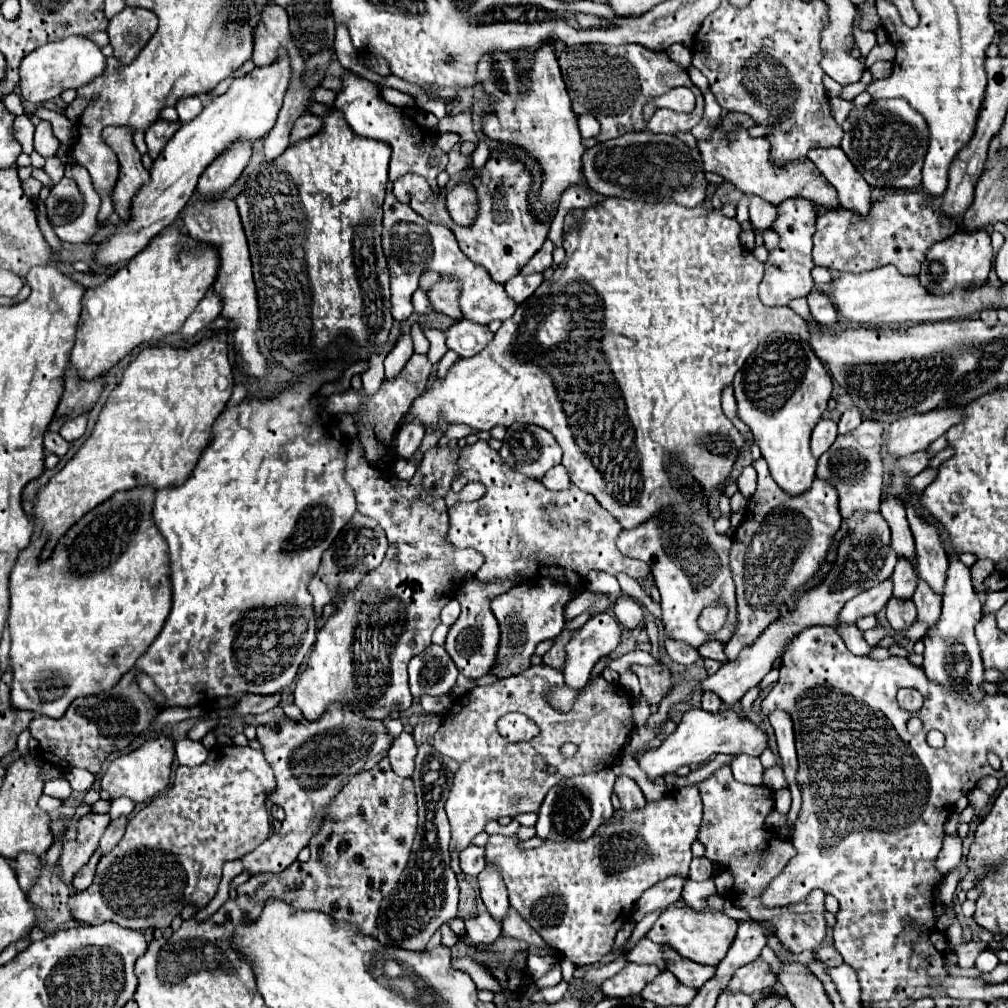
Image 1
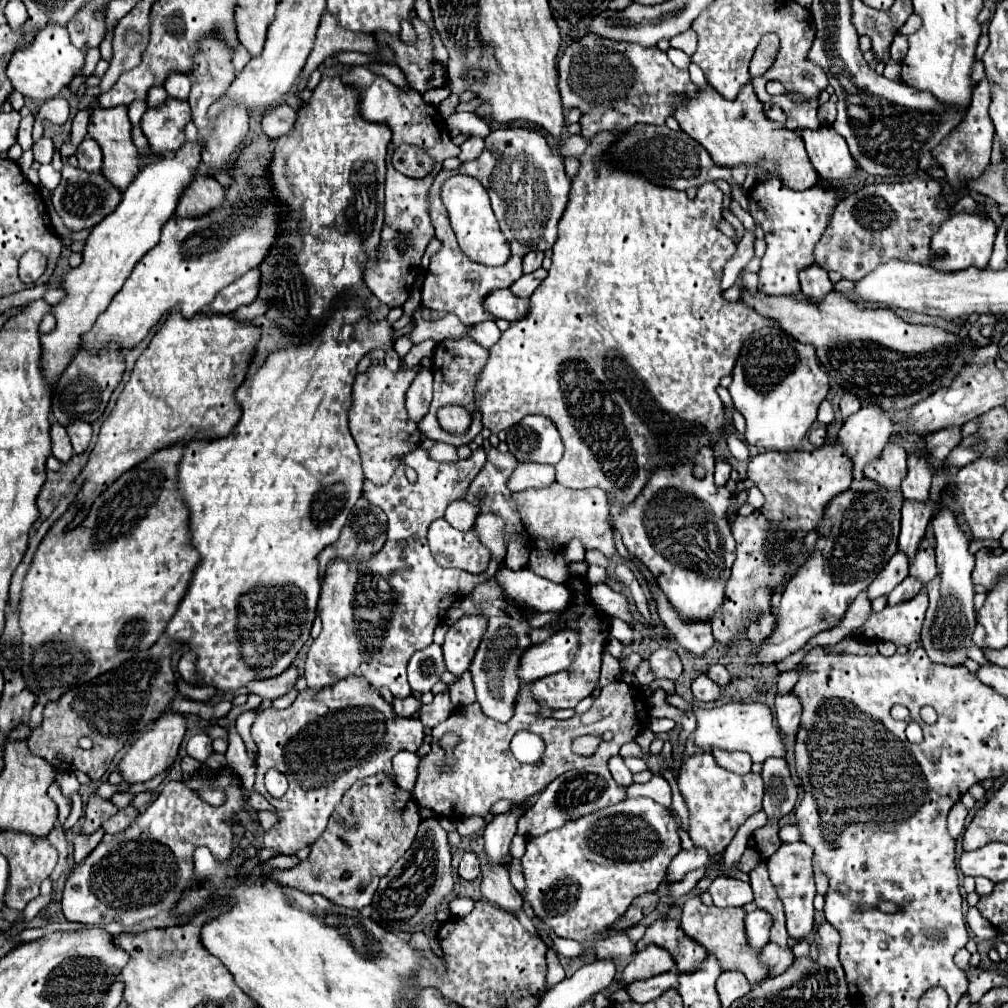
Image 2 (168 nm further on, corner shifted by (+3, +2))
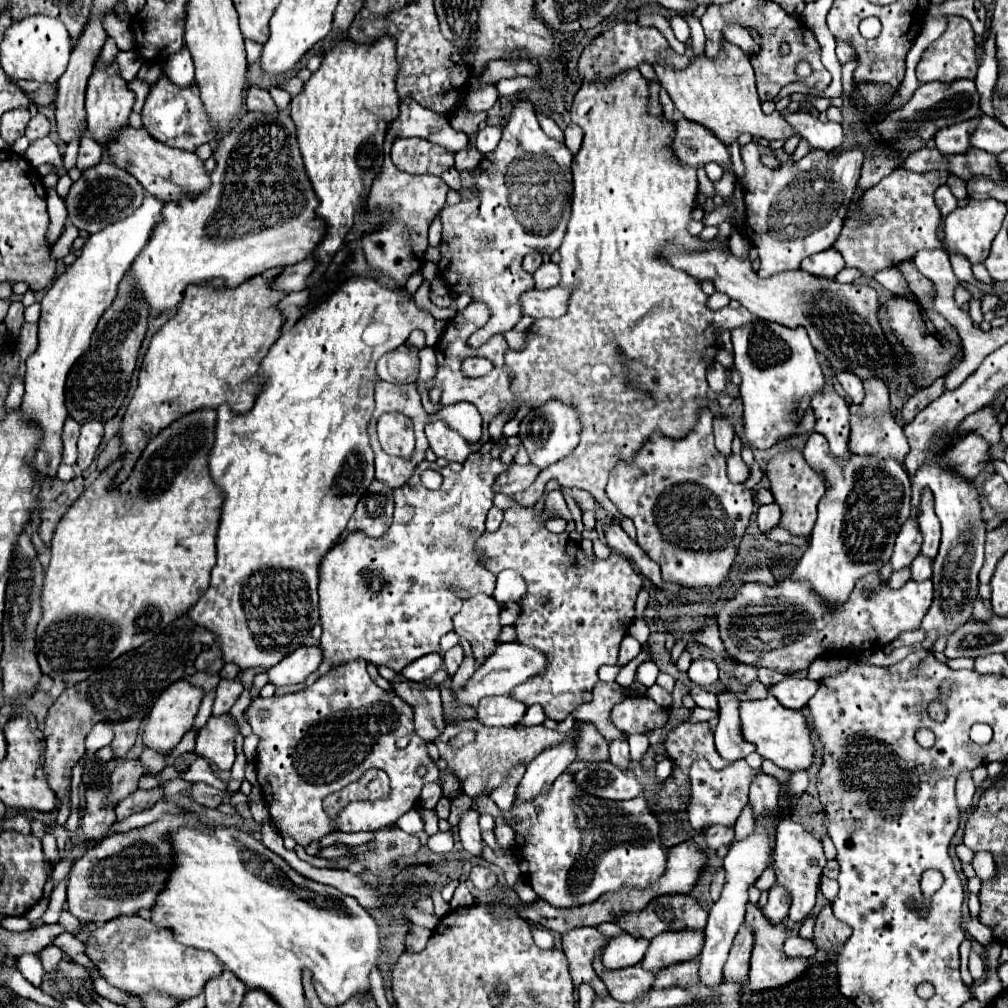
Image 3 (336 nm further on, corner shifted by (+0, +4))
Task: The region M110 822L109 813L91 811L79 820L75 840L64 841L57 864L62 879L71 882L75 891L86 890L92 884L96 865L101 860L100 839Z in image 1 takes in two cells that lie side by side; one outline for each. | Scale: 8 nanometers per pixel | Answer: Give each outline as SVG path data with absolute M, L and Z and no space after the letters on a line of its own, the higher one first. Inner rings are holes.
M93 811L79 820L77 837L72 841L64 841L62 854L57 861L65 882L71 882L74 875L87 864L94 851L99 849L100 839L110 822L109 813Z
M96 849L92 856L90 856L87 864L74 875L71 883L74 886L75 891L86 890L86 888L89 888L90 884L92 884L96 865L98 865L99 860L101 860L101 850Z

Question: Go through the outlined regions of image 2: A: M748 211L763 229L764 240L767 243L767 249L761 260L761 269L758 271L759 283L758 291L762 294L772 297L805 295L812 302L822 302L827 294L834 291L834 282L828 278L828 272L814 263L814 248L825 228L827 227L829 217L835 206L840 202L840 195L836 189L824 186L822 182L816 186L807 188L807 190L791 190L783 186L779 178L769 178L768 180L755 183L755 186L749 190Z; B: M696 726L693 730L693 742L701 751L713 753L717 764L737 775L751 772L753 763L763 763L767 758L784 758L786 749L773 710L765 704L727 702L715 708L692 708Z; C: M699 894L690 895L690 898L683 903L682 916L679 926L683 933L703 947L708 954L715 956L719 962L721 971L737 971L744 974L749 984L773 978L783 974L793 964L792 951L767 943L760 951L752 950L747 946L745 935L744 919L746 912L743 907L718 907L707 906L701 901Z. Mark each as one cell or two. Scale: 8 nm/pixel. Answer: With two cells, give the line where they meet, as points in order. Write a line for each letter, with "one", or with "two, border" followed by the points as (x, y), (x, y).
A: two, border (814, 263), (811, 263), (798, 275), (799, 291), (801, 293)
B: two, border (711, 751), (715, 748), (726, 751), (740, 750), (745, 752), (754, 762)
C: two, border (759, 951), (757, 959), (767, 971), (768, 976)

